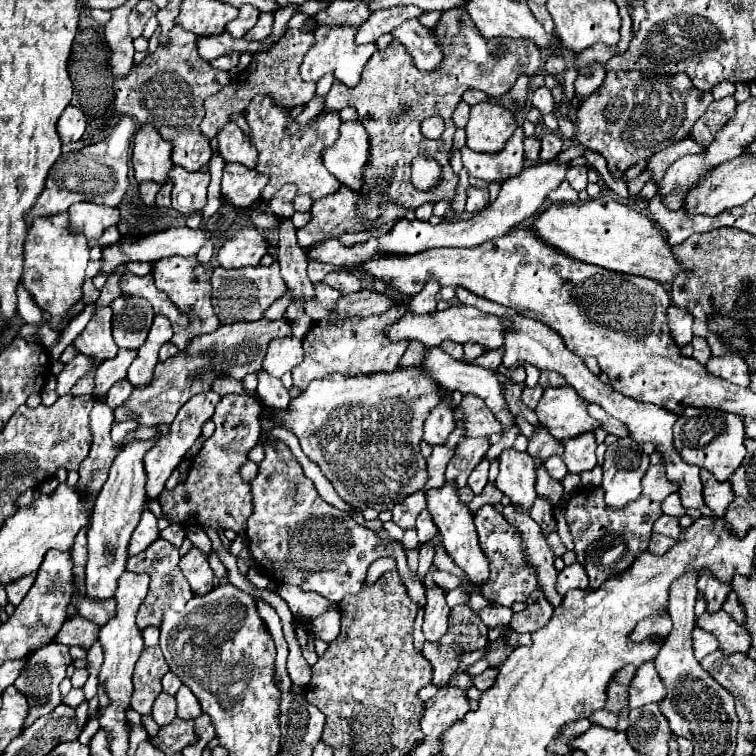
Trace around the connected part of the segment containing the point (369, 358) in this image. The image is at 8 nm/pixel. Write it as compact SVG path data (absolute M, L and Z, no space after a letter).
M395 304L391 310L379 314L379 316L369 316L369 318L349 318L349 320L335 321L330 328L330 322L323 320L311 326L311 330L303 338L303 350L305 350L305 360L295 366L291 376L293 386L299 390L305 390L311 380L325 378L333 372L345 374L345 376L359 376L359 374L375 374L375 372L393 372L397 368L399 358L407 350L409 342L391 342L385 336L385 328L399 322L409 312L407 306Z

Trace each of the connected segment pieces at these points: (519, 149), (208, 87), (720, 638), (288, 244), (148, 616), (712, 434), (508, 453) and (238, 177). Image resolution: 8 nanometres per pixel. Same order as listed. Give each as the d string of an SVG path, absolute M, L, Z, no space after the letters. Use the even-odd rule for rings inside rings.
M519 126L515 134L509 138L507 146L497 154L475 154L467 146L461 150L463 166L471 176L481 178L485 182L503 182L525 168L523 156L523 128Z
M175 24L169 36L169 46L159 46L153 56L147 56L141 64L133 64L127 78L115 80L115 110L131 116L139 124L153 124L159 134L173 144L173 164L179 164L185 170L199 170L211 158L209 140L203 138L199 130L203 102L229 84L231 76L215 70L207 60L199 58L197 36L193 33L185 32Z
M724 610L713 614L705 612L697 620L697 626L716 637L723 654L747 652L751 648L749 634L743 630L745 626L737 624Z
M283 218L277 234L277 262L281 266L281 276L293 294L293 300L303 298L309 302L313 298L313 284L307 276L307 254L297 246L295 226L291 220Z
M155 540L147 550L143 550L141 554L137 556L131 556L127 560L127 566L125 570L133 570L137 574L149 574L151 582L149 582L149 592L145 596L145 602L143 606L139 606L139 614L137 614L137 626L139 628L147 628L147 626L159 626L161 618L163 618L163 612L173 608L173 610L183 610L185 604L189 602L189 598L193 596L191 594L191 588L187 586L187 580L183 578L183 572L179 570L179 550L165 542L165 540Z
M689 406L679 414L679 420L673 426L673 446L679 450L679 456L687 464L709 470L719 482L729 480L729 476L739 468L745 458L745 426L743 420L731 412L711 410L711 408L693 408Z
M513 448L505 450L499 456L499 476L495 486L509 496L517 510L529 512L537 498L533 458L527 452L517 452Z
M225 164L221 190L235 208L249 208L261 198L267 182L269 178L257 170L239 164Z

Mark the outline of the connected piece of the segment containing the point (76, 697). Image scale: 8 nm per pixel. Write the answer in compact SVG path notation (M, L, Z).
M73 688L67 696L63 696L63 704L71 706L71 708L77 708L83 700L85 700L85 696L83 696L83 690L81 688Z

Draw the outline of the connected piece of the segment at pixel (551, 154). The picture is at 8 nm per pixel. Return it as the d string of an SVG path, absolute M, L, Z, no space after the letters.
M545 134L545 136L541 138L541 152L539 152L541 162L555 160L555 158L559 156L559 152L561 152L561 146L563 146L563 142L561 142L559 136L555 136L555 134Z

